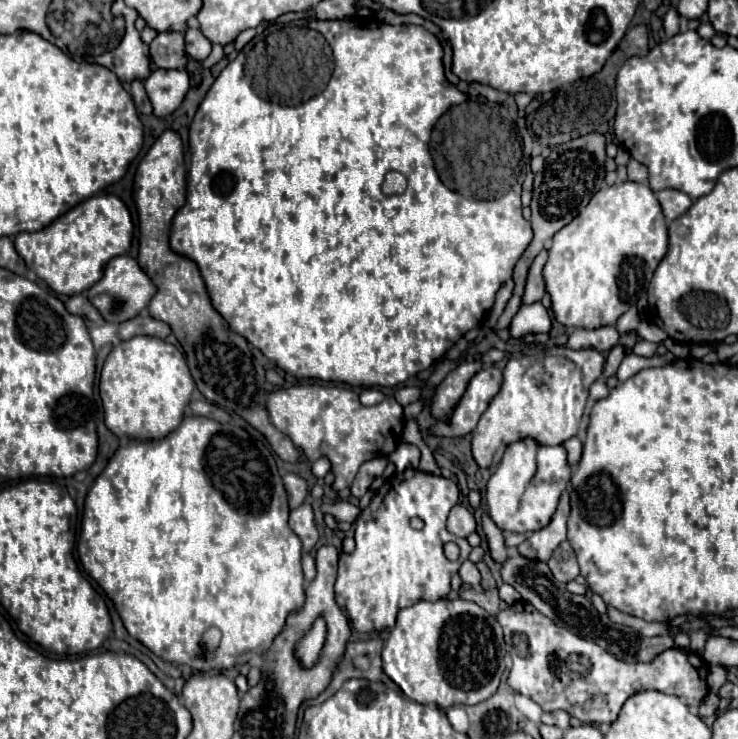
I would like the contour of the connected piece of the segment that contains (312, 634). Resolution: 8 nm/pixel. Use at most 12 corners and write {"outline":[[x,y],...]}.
{"outline":[[318,618],[296,646],[304,666],[318,662],[326,624]]}

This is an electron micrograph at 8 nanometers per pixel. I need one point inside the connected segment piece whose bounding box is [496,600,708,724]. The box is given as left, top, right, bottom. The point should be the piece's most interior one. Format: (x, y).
(559, 671)

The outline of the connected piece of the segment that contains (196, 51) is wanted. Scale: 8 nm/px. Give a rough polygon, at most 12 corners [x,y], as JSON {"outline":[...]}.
{"outline":[[188,28],[186,54],[198,62],[212,50],[198,28]]}

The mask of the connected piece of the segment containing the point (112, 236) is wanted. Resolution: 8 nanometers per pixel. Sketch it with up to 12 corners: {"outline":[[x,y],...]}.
{"outline":[[114,194],[84,200],[14,246],[56,294],[72,296],[130,248]]}

